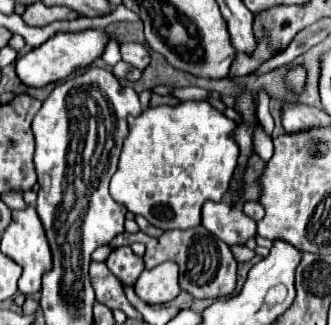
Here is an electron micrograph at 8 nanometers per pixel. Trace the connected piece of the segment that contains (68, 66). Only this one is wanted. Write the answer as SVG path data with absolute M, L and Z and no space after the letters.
M88 29L88 31L78 31L78 33L58 31L46 43L42 43L40 47L28 51L22 59L18 59L16 73L22 79L22 83L26 83L28 87L44 87L48 83L62 81L68 75L72 75L76 69L88 67L92 61L102 57L108 41L110 41L108 35L98 29Z

